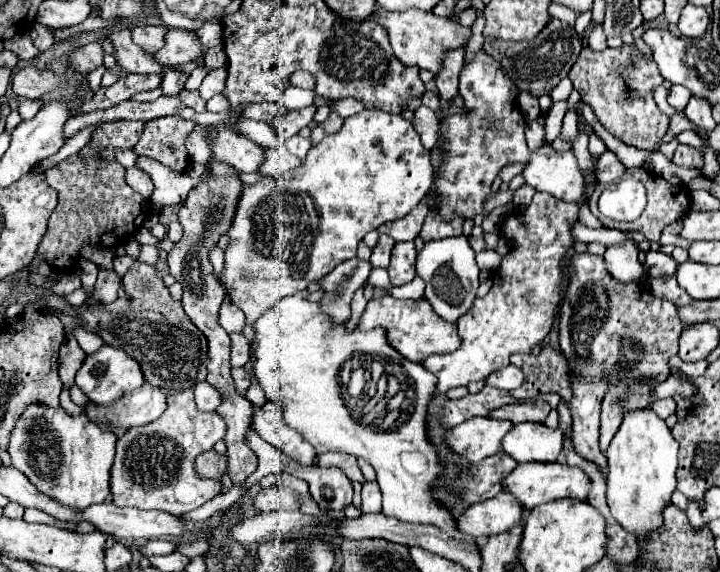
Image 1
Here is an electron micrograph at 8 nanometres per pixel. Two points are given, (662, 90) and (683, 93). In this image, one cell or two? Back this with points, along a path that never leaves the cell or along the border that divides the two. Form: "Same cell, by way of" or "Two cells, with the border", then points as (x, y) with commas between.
Two cells, with the border (669, 85), (670, 89), (668, 94), (668, 102), (678, 112)

